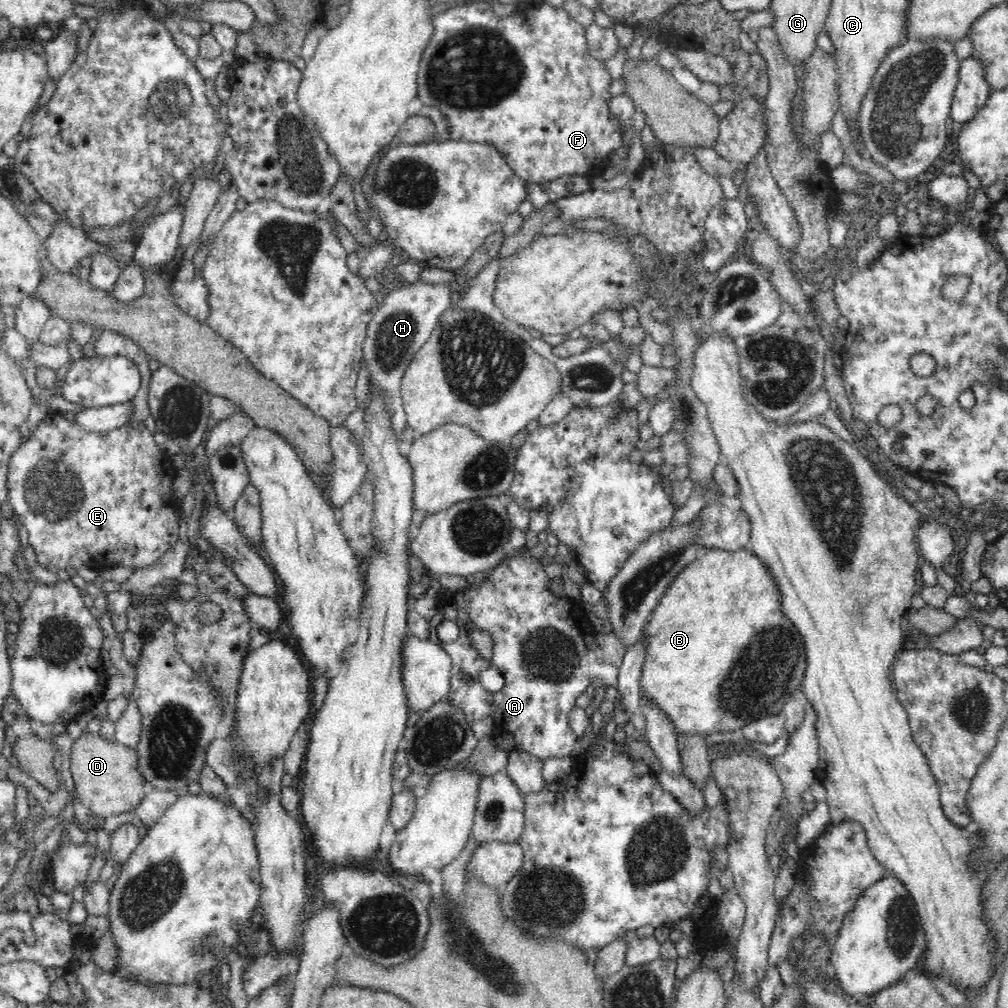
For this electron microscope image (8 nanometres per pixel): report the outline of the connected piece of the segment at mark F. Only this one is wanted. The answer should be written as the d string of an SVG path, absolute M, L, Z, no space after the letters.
M463 2L461 6L454 6L444 14L433 16L435 34L426 46L420 69L418 72L417 96L424 105L436 106L444 115L450 140L465 141L470 143L490 144L494 146L506 159L506 164L514 169L520 178L527 182L534 182L542 186L550 181L560 178L566 174L578 174L593 180L598 177L609 166L610 156L623 146L622 132L625 127L622 122L610 113L610 84L612 77L605 68L605 62L592 57L589 53L586 39L587 28L583 28L573 17L570 17L564 8L555 8L550 4L543 3L530 14L515 14L507 18L498 18L488 2Z

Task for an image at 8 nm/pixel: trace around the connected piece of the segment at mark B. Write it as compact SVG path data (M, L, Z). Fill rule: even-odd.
M748 547L734 552L720 549L700 551L694 562L688 567L682 568L682 572L679 572L678 576L674 576L664 598L654 608L652 617L644 626L642 636L648 647L646 662L642 666L642 678L640 678L642 697L648 697L650 701L654 701L670 717L676 733L680 735L709 735L713 732L733 731L743 728L756 719L778 714L782 712L792 693L800 687L804 674L806 674L806 647L804 647L802 634L782 611L782 593L778 591L778 583L770 573L770 569Z

